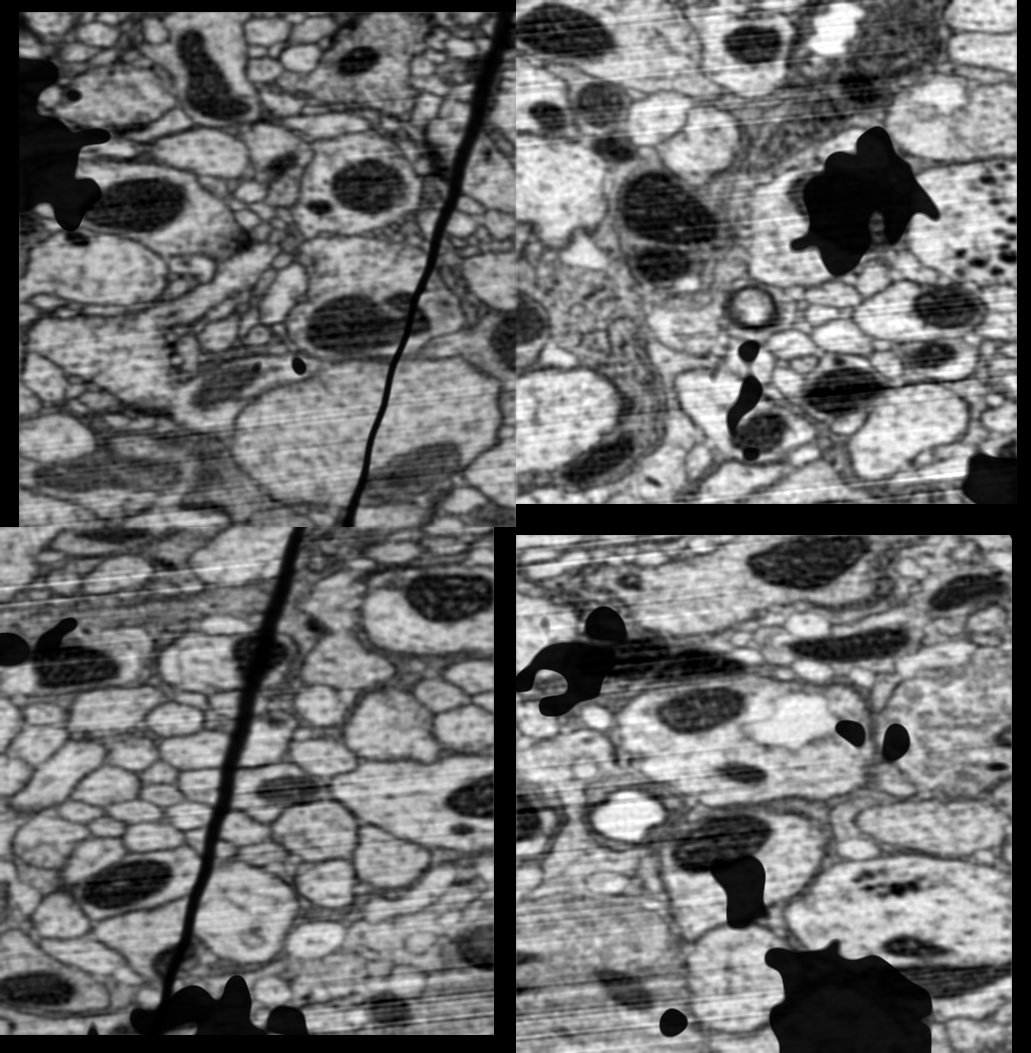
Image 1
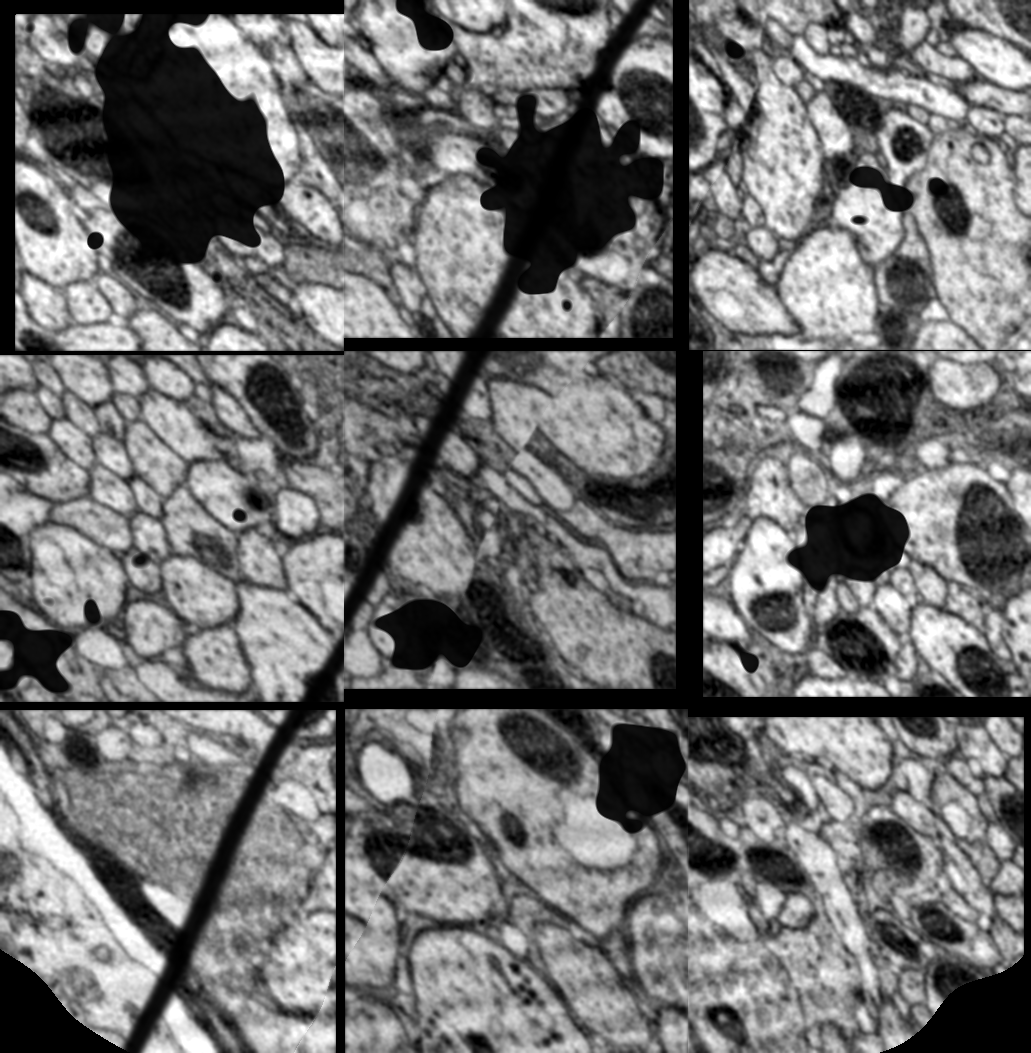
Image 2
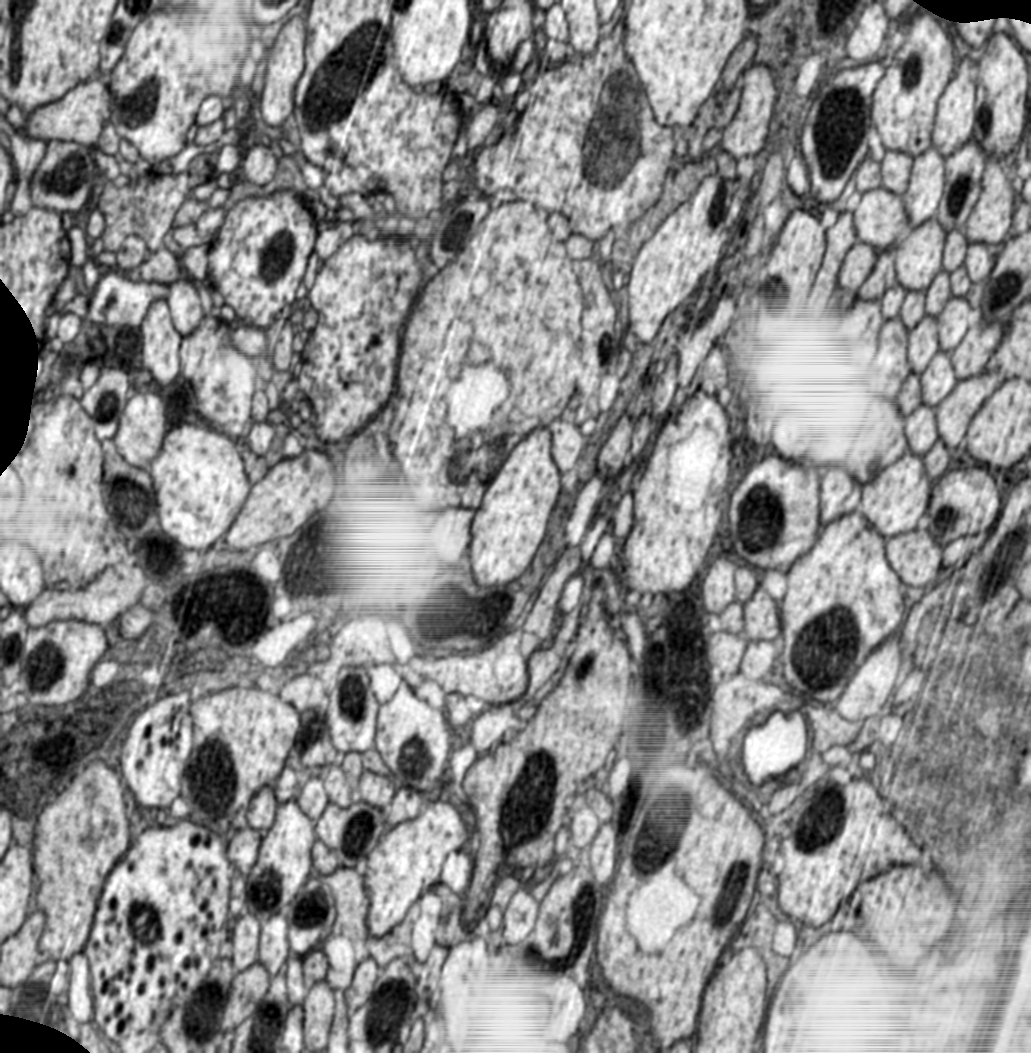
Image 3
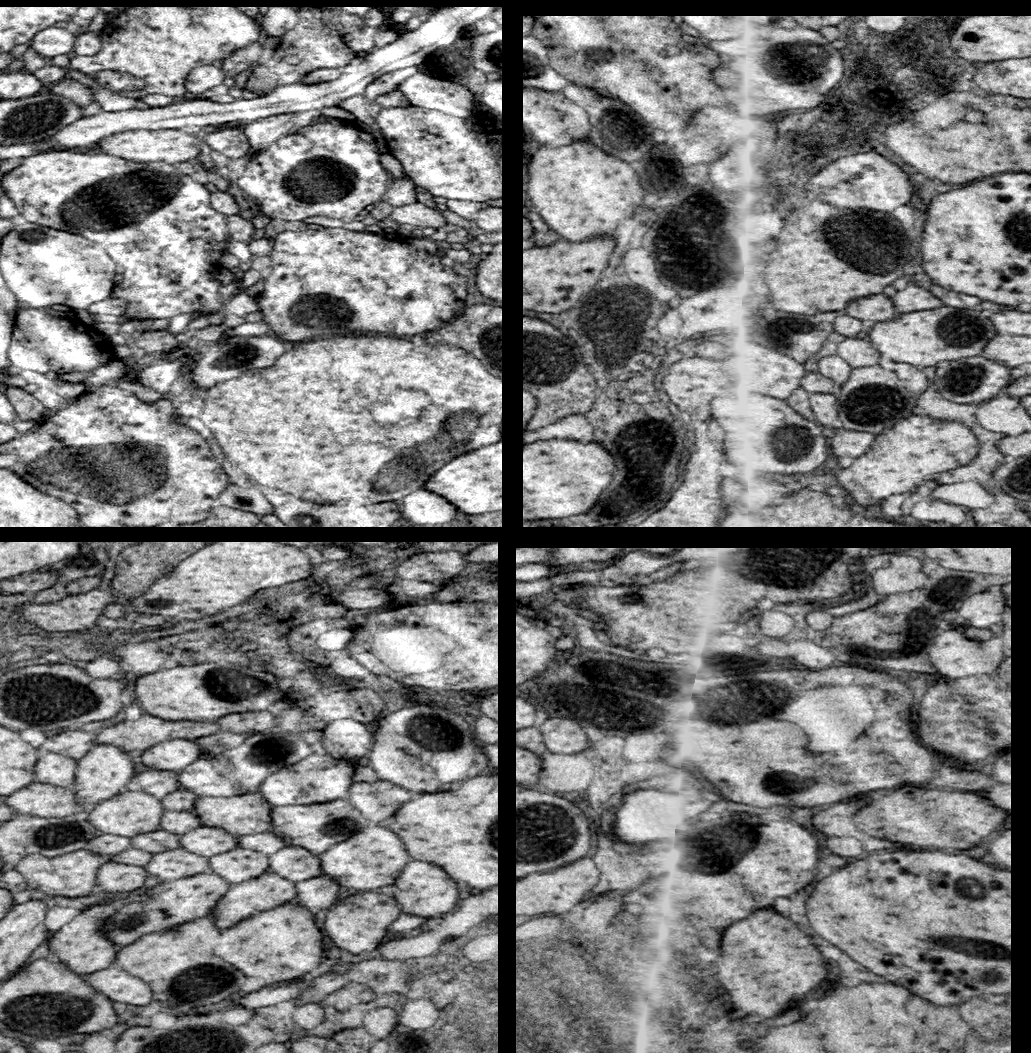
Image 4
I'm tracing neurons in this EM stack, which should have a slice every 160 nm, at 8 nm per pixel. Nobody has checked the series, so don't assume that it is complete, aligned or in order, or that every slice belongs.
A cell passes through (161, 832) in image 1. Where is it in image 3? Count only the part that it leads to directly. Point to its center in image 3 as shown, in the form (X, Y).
(952, 323)

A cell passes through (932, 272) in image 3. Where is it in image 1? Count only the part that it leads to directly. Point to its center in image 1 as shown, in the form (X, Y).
(110, 785)

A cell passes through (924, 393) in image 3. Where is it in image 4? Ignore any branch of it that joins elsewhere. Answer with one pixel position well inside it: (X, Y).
(240, 865)

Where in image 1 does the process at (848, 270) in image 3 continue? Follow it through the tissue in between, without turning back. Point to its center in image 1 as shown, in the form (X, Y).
(170, 720)

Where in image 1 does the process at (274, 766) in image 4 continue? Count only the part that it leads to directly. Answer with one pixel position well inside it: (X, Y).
(210, 749)

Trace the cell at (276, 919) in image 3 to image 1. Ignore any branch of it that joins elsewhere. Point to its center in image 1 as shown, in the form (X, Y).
(1005, 328)

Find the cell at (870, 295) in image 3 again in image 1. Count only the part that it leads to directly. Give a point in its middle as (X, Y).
(137, 753)

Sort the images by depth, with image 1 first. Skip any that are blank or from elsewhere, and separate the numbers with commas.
1, 2, 4, 3

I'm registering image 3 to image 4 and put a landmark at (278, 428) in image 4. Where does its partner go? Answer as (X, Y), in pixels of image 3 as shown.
(527, 283)

